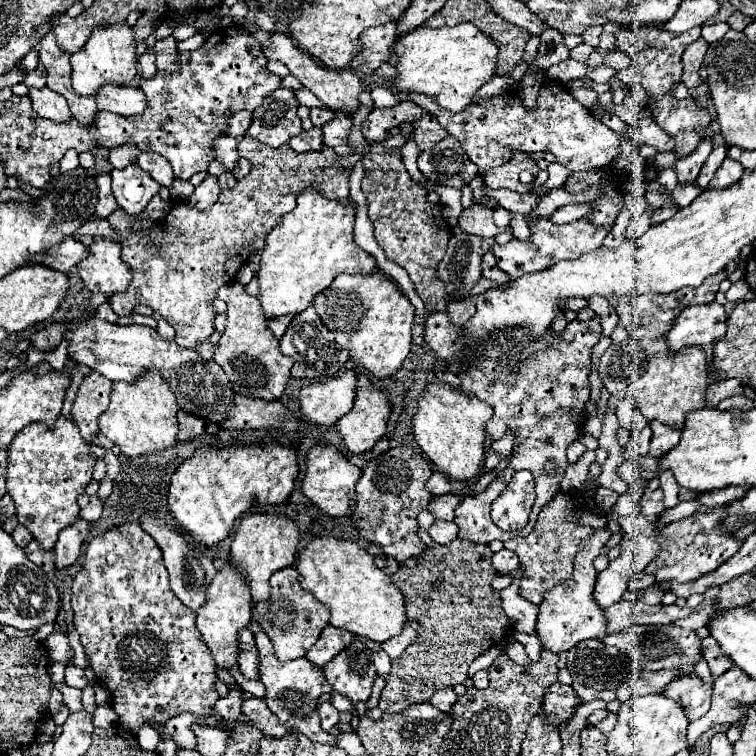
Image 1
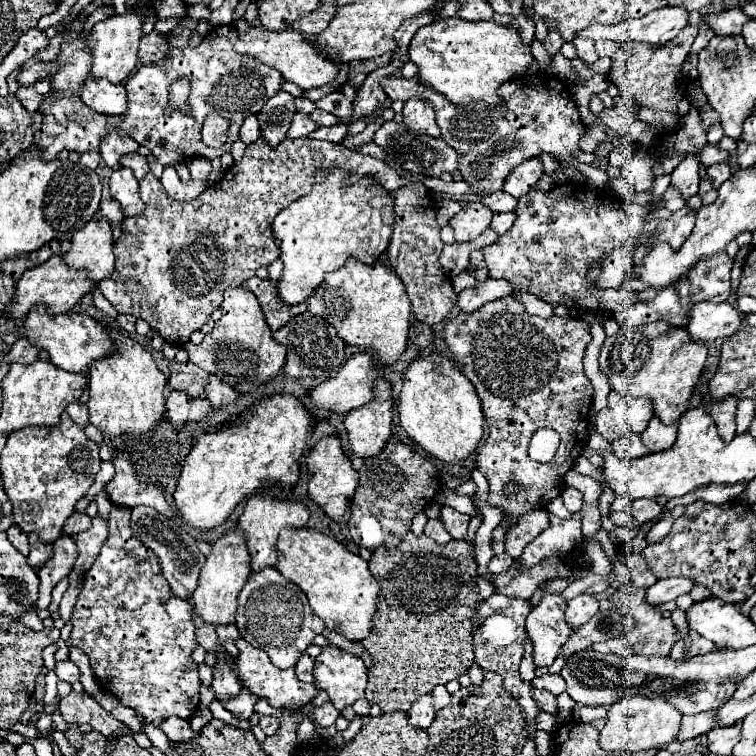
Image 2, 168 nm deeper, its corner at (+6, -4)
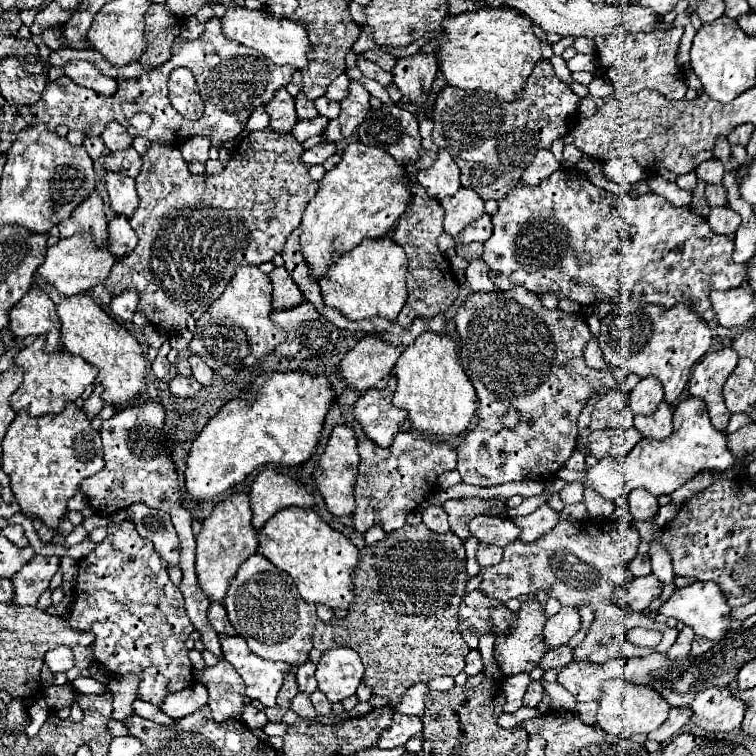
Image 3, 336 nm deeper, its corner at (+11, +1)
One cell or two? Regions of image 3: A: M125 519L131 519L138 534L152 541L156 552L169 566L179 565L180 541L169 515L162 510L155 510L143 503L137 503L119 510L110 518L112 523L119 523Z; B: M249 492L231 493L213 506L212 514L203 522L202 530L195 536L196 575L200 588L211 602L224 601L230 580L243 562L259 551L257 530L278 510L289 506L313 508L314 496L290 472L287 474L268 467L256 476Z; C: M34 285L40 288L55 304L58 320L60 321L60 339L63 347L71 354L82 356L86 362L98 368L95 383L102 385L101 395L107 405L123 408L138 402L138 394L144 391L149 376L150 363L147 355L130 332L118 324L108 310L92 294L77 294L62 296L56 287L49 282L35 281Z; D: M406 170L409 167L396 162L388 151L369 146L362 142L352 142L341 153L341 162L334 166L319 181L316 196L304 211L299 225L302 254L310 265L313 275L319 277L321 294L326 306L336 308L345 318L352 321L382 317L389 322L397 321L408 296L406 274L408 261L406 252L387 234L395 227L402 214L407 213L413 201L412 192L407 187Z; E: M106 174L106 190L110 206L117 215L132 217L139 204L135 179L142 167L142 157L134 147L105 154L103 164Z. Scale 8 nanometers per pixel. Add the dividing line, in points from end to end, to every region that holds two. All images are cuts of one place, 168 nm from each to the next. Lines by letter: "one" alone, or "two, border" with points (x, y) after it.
A: one
B: two, border (248, 492), (251, 523), (256, 531)
C: one
D: two, border (386, 236), (367, 237), (344, 252), (334, 250), (330, 254), (330, 265), (319, 277)
E: two, border (107, 172), (121, 172), (124, 175), (135, 178)

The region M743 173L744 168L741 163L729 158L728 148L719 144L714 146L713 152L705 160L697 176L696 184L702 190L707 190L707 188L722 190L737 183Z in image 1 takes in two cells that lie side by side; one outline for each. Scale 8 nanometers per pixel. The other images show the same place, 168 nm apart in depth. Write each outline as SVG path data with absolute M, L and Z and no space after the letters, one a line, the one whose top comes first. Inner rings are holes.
M723 144L714 146L713 152L705 160L703 167L701 167L701 172L699 172L696 179L696 184L700 189L707 190L715 171L719 169L725 157L728 157L728 148Z
M725 157L723 163L715 174L713 175L708 188L715 190L722 190L727 187L731 187L734 183L737 183L741 176L743 176L744 168L741 163L734 161L728 157Z

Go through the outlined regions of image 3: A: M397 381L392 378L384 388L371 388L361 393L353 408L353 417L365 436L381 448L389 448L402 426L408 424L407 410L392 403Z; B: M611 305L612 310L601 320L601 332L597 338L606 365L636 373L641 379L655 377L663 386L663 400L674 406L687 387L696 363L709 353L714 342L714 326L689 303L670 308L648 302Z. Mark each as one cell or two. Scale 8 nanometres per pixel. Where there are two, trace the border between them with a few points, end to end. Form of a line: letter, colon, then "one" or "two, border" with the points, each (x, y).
A: one
B: one

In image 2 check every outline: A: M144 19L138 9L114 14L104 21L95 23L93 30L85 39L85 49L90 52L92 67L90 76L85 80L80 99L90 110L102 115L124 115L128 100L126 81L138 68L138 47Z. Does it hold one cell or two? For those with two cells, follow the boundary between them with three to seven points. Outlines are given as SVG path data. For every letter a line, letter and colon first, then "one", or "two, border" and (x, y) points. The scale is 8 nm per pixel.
A: two, border (89, 76), (94, 78), (105, 77), (114, 84), (125, 84)

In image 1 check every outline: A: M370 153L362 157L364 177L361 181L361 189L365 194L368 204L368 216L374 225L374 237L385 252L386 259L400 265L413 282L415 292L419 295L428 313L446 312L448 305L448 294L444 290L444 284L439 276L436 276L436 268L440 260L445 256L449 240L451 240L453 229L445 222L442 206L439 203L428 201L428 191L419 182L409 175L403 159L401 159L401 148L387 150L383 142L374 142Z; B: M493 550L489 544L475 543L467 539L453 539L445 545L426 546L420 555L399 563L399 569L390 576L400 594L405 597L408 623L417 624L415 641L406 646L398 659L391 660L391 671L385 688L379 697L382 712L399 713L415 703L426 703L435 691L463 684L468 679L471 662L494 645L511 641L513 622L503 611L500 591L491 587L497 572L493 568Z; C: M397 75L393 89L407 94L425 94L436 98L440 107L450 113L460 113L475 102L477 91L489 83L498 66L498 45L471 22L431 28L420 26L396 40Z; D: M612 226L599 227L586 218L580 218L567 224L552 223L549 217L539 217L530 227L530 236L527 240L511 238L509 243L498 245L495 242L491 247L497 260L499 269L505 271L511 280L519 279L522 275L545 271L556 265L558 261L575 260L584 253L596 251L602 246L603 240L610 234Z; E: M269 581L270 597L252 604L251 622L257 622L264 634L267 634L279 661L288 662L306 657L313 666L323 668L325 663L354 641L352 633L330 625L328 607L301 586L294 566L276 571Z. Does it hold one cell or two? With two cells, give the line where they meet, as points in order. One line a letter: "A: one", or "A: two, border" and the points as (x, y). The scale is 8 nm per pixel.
A: one
B: one
C: one
D: one
E: two, border (329, 625), (320, 632), (320, 635), (304, 654), (305, 656)

